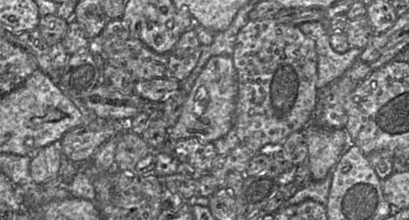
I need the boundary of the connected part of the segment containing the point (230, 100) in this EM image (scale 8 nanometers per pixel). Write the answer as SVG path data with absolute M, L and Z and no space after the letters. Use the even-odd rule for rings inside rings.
M212 56L198 75L178 121L168 128L167 141L177 142L186 138L197 138L201 142L212 142L224 137L233 129L238 93L237 73L233 57Z

